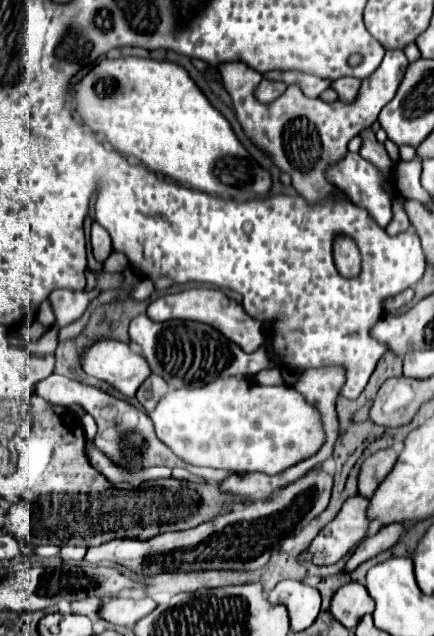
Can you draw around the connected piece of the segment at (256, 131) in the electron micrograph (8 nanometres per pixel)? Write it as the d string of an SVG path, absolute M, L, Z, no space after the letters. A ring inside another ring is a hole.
M386 50L386 56L378 70L362 80L362 84L374 84L374 94L362 92L352 104L340 104L338 100L326 104L320 98L304 96L296 86L288 86L288 90L274 102L260 104L254 96L254 90L262 80L260 72L248 68L242 62L228 62L220 64L220 76L224 88L232 96L236 116L248 138L264 152L268 152L280 170L290 172L292 184L300 196L304 196L308 202L316 202L318 198L324 198L334 190L334 186L324 178L326 164L334 164L336 160L340 160L348 152L348 142L360 130L376 122L380 110L396 94L406 66L408 58L402 50Z

